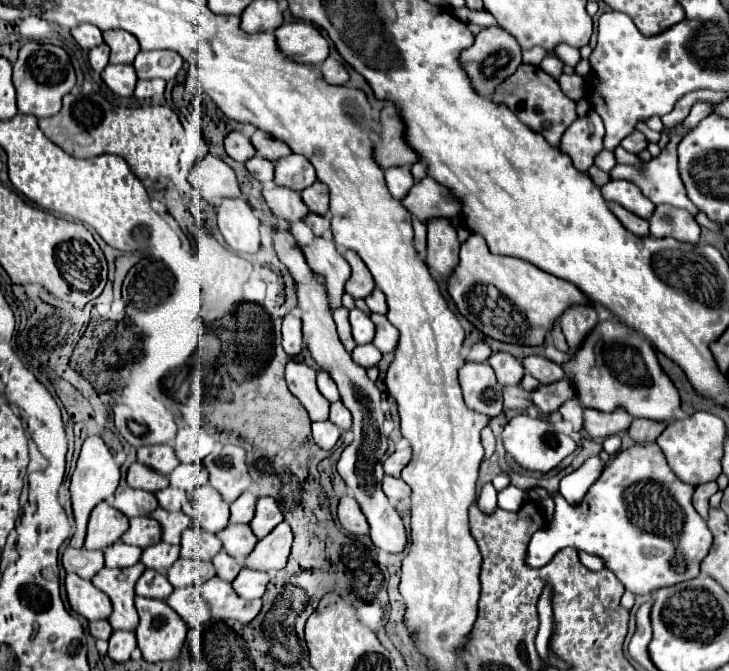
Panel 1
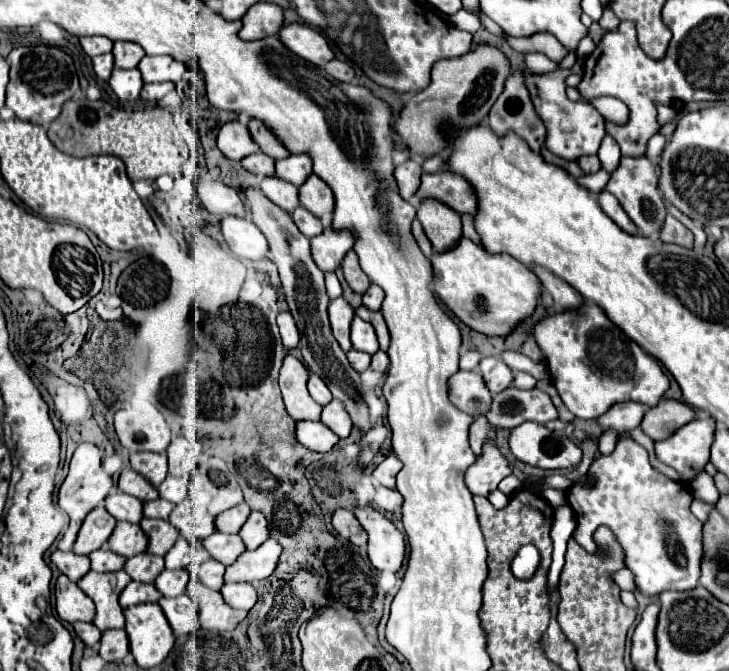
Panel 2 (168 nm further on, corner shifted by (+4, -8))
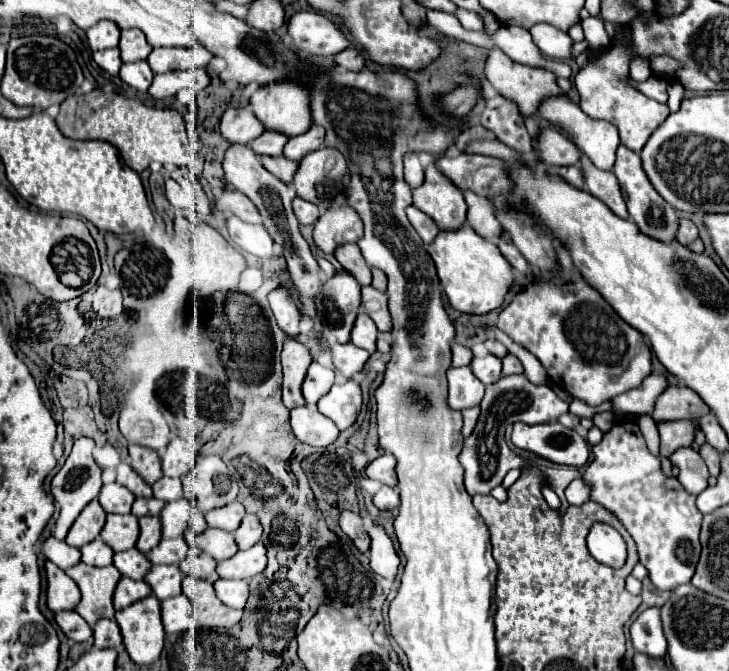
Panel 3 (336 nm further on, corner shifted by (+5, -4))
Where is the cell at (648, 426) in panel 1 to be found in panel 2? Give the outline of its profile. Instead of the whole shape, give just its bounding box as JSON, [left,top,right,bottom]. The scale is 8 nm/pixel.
[641,399,695,441]

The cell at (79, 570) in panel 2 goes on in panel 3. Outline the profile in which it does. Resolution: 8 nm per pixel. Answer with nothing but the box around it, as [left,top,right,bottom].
[42,537,80,569]

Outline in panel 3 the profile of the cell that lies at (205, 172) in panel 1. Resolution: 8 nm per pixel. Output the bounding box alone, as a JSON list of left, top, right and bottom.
[216,191,262,223]

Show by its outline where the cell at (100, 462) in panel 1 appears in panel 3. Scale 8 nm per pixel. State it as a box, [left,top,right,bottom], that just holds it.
[50,437,102,539]

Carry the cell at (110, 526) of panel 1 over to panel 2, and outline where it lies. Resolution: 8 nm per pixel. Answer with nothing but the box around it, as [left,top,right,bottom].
[73,507,117,555]

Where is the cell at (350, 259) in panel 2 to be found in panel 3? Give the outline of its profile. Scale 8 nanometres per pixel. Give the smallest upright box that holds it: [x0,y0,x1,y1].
[334,243,372,285]

